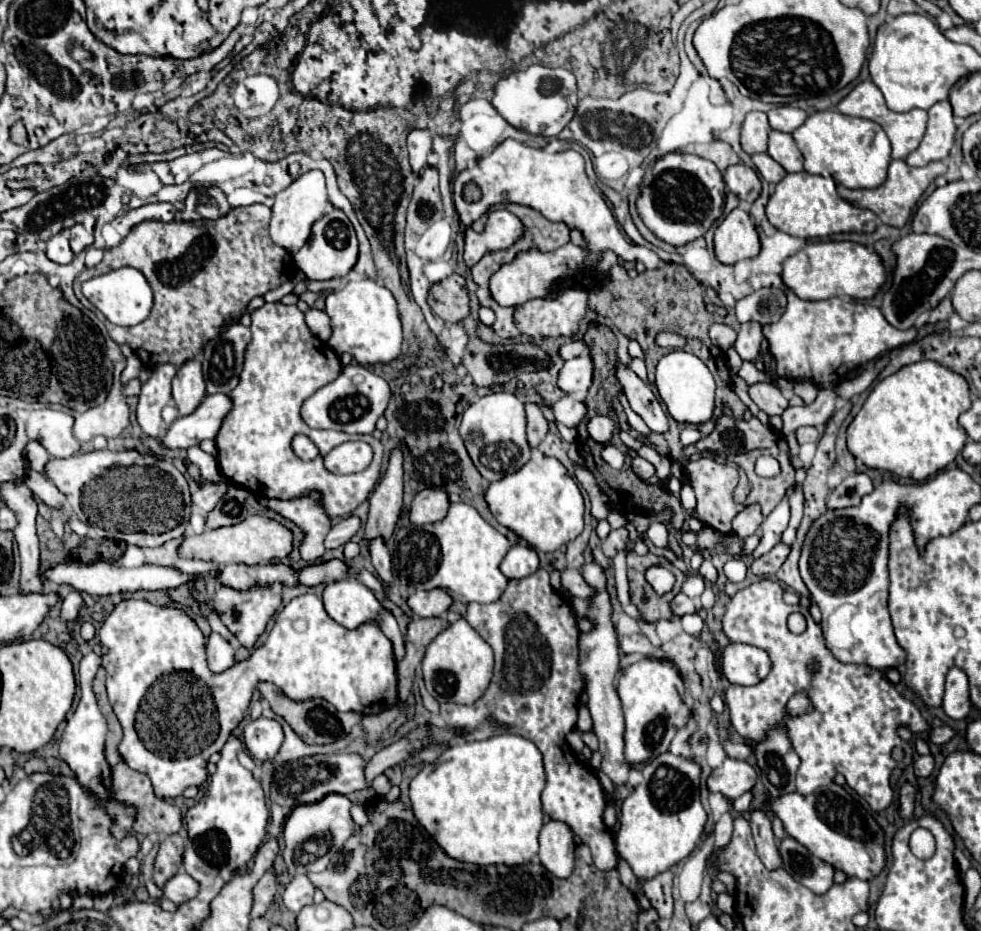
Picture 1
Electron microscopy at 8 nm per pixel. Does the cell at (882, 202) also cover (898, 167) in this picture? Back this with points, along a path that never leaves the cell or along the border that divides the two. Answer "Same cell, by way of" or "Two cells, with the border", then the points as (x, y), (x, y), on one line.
Same cell, by way of (893, 198), (894, 172)

